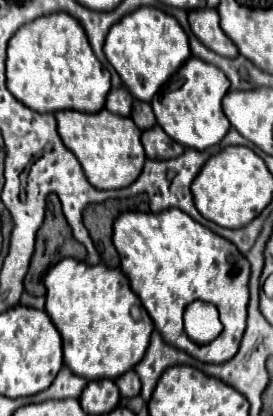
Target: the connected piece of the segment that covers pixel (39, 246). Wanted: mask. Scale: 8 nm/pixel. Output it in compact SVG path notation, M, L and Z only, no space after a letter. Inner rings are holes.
M52 194L52 196L48 198L48 208L46 208L44 224L40 226L40 230L38 230L38 234L36 234L34 254L32 254L32 260L30 260L30 268L28 268L26 276L24 276L24 290L26 290L28 294L34 294L34 296L44 296L44 294L46 294L46 288L44 288L44 284L40 284L42 278L44 278L44 274L46 274L48 268L52 268L58 260L68 258L68 256L72 256L72 258L76 258L76 260L84 260L84 258L86 258L86 248L84 248L80 242L76 242L76 238L72 236L72 230L70 230L70 226L68 226L68 222L66 222L64 214L62 214L62 210L60 210L60 202L58 202L58 198Z

